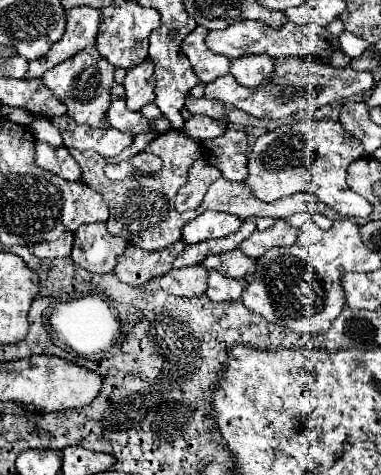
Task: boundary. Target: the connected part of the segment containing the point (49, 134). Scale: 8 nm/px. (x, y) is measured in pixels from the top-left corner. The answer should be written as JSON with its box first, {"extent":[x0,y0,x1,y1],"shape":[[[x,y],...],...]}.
{"extent":[32,119,62,145],"shape":[[[34,119],[32,129],[38,141],[48,141],[50,145],[62,145],[62,135],[58,133],[58,129],[52,125],[50,119]]]}

